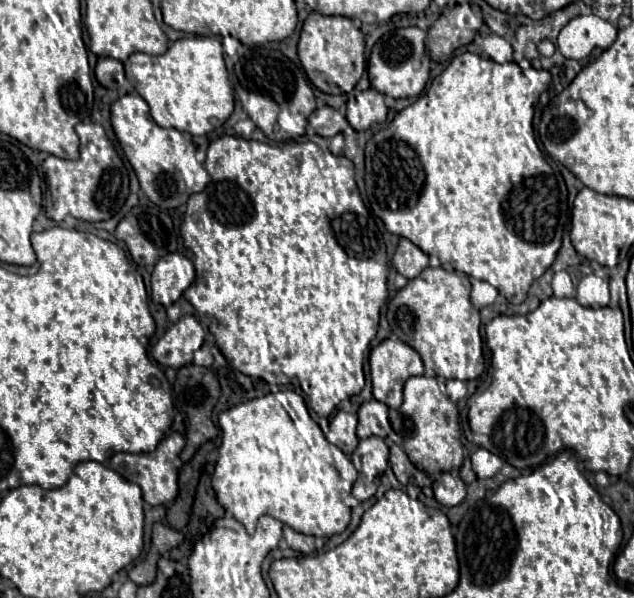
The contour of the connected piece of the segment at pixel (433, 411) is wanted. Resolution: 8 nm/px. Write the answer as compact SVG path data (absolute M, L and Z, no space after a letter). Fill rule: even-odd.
M411 377L403 387L403 405L399 409L399 417L393 421L393 429L403 437L403 447L407 457L427 475L457 471L463 463L463 443L461 443L461 427L459 413L453 401L445 393L439 391L439 385L431 377Z

